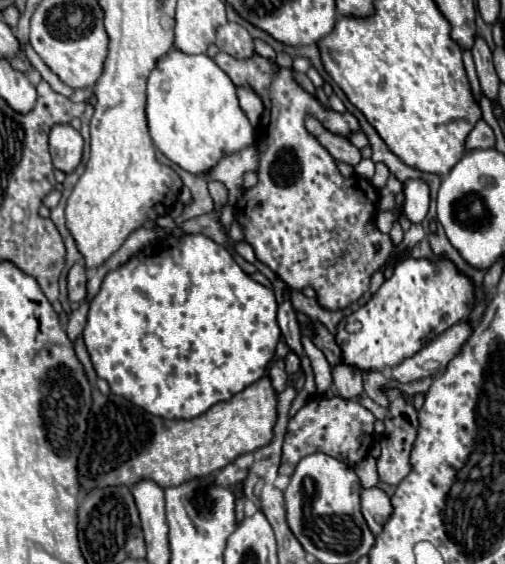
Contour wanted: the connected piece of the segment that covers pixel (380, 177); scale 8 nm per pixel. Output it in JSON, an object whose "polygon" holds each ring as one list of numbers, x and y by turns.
{"polygon":[[377,163,375,165,375,175,371,179,371,183,377,187,377,189,383,189,385,183,387,183,387,177,389,177,389,167,385,163]]}

